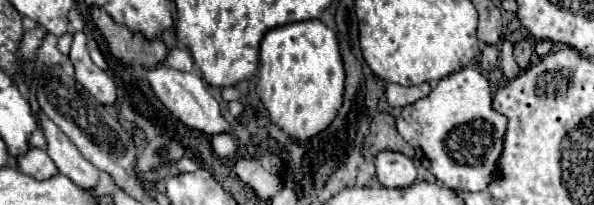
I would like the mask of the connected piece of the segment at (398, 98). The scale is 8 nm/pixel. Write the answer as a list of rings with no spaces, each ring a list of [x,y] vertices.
[[[398,83],[386,85],[386,99],[392,107],[406,107],[408,103],[414,103],[428,95],[428,85],[416,85],[416,87],[404,87]]]

